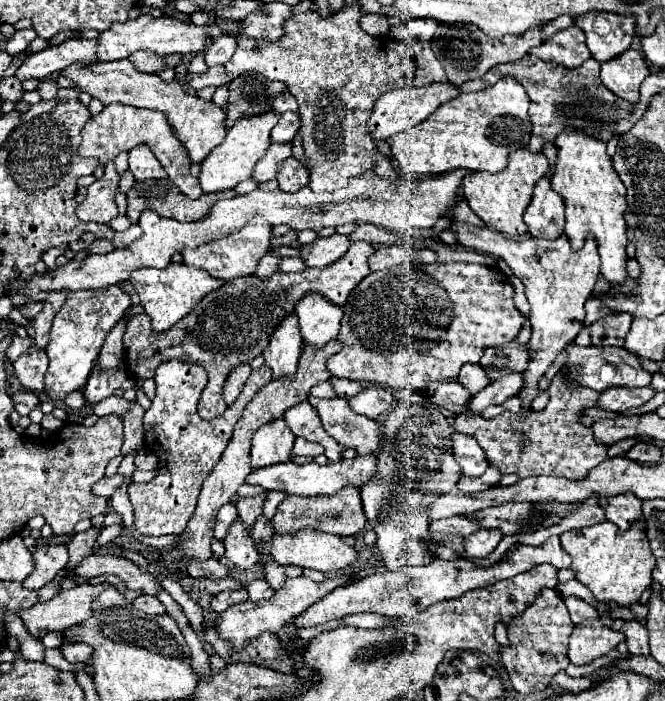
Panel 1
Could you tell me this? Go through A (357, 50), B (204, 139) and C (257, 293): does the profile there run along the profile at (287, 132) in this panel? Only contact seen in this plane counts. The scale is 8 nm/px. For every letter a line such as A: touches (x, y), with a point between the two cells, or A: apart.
A: touches (300, 122)
B: apart
C: apart

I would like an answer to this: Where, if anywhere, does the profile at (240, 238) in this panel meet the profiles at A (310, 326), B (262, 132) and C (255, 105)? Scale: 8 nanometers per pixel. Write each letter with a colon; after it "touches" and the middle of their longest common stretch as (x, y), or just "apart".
A: apart
B: apart
C: apart

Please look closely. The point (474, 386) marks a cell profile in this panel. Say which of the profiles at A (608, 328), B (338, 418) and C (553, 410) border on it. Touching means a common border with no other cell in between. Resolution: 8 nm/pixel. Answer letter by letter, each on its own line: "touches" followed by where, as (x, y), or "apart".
A: apart
B: apart
C: apart

